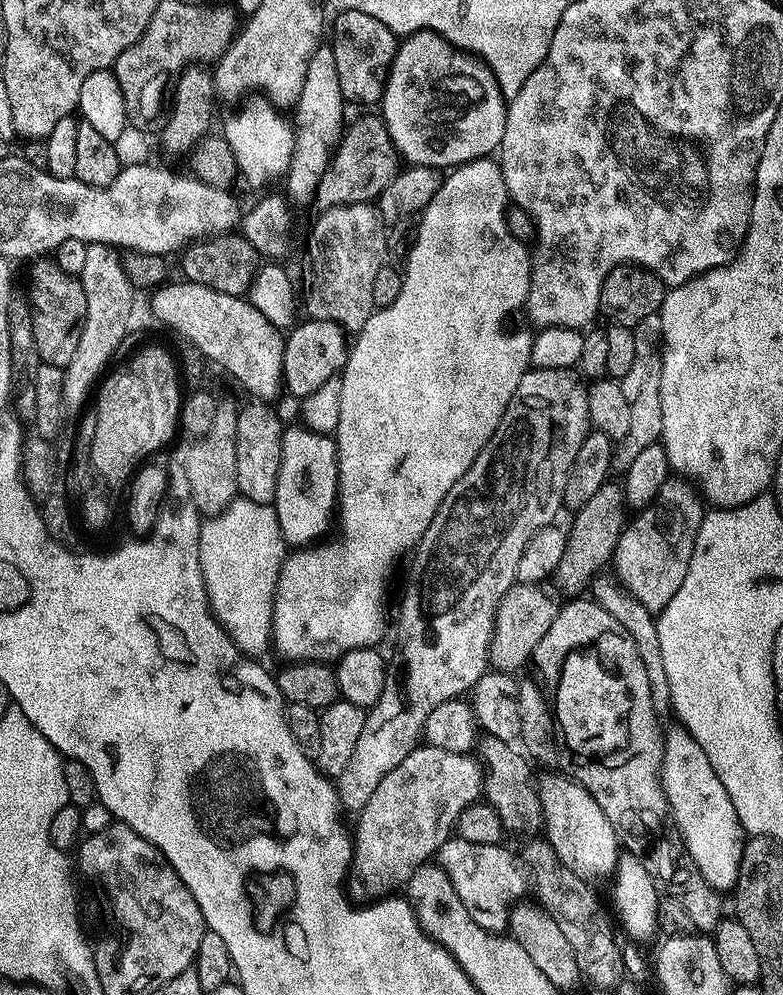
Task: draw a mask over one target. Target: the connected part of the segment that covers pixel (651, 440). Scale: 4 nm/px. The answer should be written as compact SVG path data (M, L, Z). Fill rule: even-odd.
M659 312L650 314L650 318L642 318L638 326L632 329L634 334L634 363L630 366L630 374L620 381L622 394L626 394L626 402L630 402L630 434L622 442L625 457L631 458L638 450L646 450L646 446L657 443L664 427L662 426L662 362L664 353L662 345L662 318Z

